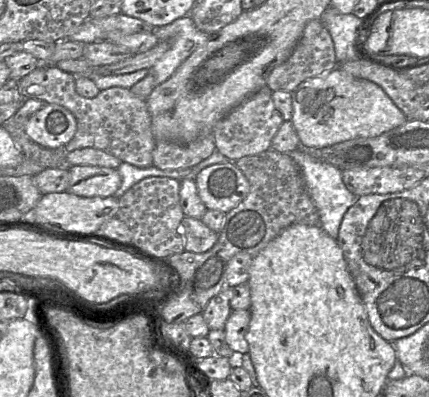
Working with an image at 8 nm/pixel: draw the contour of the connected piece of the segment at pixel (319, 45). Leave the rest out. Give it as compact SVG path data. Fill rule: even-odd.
M313 19L306 23L302 35L291 55L269 72L266 77L266 85L272 92L292 92L302 82L323 75L336 68L337 65L334 43L330 33L321 19Z

